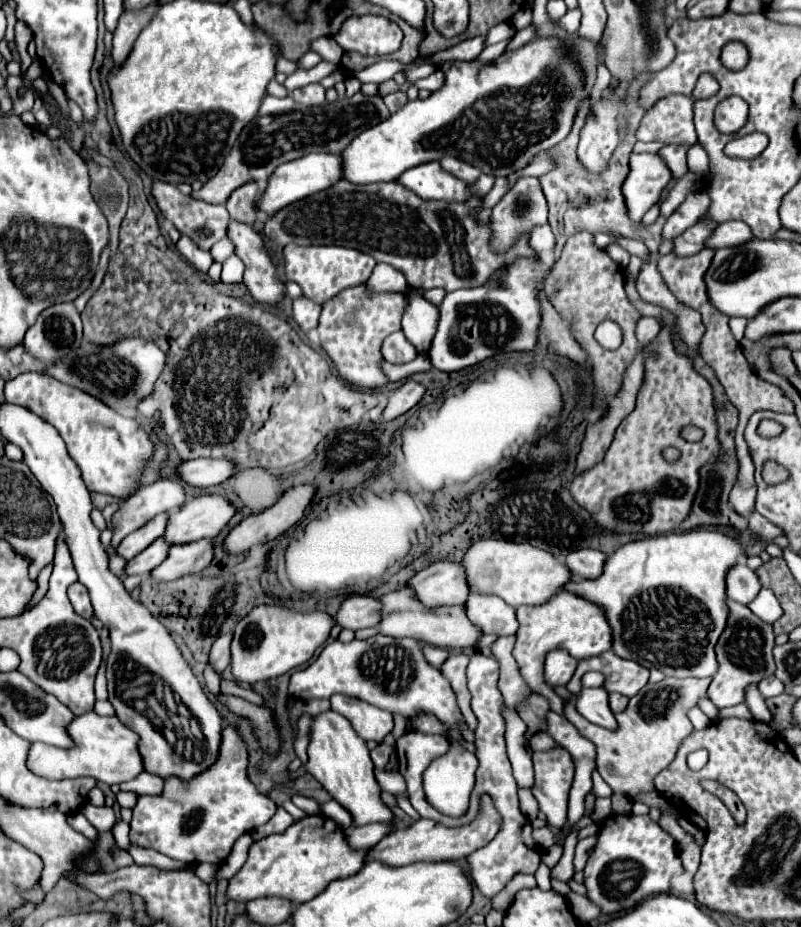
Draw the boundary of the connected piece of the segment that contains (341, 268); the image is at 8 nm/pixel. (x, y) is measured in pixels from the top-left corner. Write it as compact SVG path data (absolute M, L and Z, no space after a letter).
M285 246L283 256L287 280L299 284L303 294L319 304L335 298L345 288L365 284L377 264L369 254L343 246Z

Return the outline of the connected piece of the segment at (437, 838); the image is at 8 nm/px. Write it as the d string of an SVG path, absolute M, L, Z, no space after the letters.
M483 794L481 802L479 802L479 814L477 818L467 824L467 826L459 826L459 828L447 828L439 822L431 822L431 820L417 820L407 828L397 828L395 832L391 832L389 836L385 836L377 846L371 848L367 860L381 860L389 866L407 866L413 862L421 862L421 860L461 860L467 858L469 854L473 854L475 850L483 848L487 842L491 842L495 838L495 834L501 830L501 818L499 812L495 810L495 804L491 800L491 796Z

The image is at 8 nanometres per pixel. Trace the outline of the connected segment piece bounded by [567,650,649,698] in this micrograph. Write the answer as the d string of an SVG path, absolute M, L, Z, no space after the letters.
M605 652L601 656L585 658L579 662L571 682L567 684L567 690L571 694L577 694L581 690L581 678L585 672L597 670L605 676L605 690L607 692L619 692L629 698L633 698L639 692L639 682L647 684L649 670L637 662L619 658L615 652Z

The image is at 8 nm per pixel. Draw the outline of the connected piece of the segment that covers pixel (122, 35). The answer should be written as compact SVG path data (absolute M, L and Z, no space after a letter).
M153 4L153 8L149 6L149 10L145 10L145 12L121 14L119 26L113 34L113 52L111 52L111 56L113 56L115 66L121 66L125 62L125 58L129 56L129 50L133 48L139 32L149 24L155 10L157 10L157 4Z

